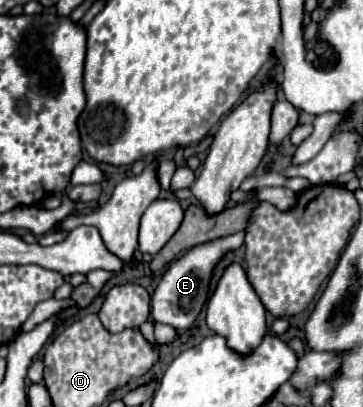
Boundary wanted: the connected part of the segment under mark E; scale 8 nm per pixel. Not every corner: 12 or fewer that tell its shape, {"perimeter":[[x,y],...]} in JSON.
{"perimeter":[[245,230],[197,244],[163,274],[151,316],[179,332],[207,302],[213,268]]}

